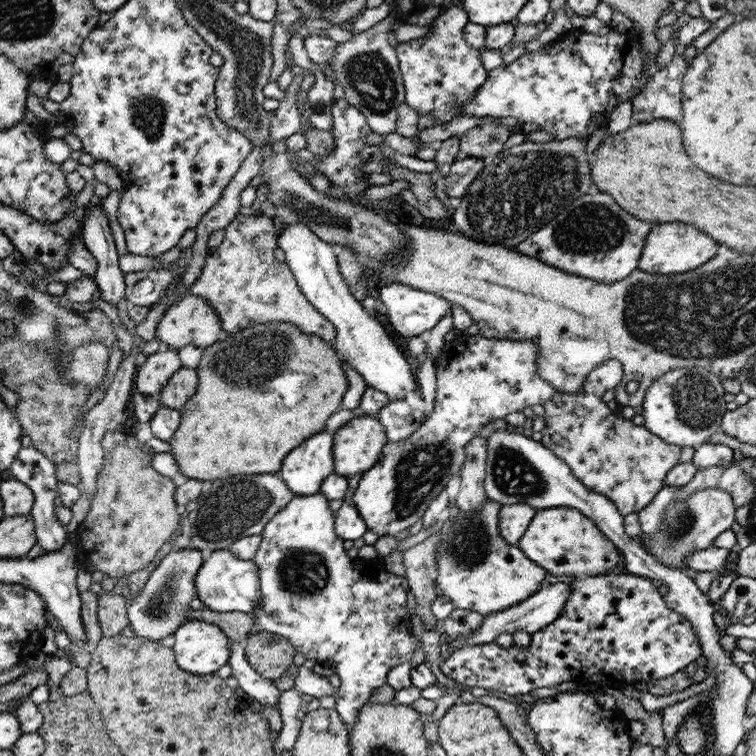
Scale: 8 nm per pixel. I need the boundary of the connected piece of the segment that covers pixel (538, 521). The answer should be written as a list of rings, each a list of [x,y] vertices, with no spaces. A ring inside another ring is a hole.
[[[569,507],[540,509],[517,547],[538,566],[555,576],[596,576],[621,568],[620,550],[582,512]]]

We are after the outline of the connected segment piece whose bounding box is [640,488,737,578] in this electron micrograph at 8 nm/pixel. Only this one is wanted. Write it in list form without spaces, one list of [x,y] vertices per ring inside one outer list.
[[[704,488],[699,492],[694,492],[685,500],[679,500],[675,495],[661,521],[661,528],[655,534],[649,534],[643,538],[640,544],[664,566],[678,568],[694,578],[697,572],[686,567],[684,558],[690,552],[711,548],[716,538],[732,527],[736,510],[731,495],[718,488]]]

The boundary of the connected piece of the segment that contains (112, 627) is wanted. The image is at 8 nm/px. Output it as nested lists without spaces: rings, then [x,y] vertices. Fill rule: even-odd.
[[[113,591],[99,594],[97,617],[104,638],[114,638],[130,624],[128,601]]]

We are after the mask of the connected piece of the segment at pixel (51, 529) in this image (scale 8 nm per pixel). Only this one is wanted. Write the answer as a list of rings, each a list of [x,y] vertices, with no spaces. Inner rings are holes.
[[[29,446],[20,448],[14,464],[10,466],[10,471],[12,472],[13,479],[27,484],[32,492],[34,492],[35,502],[31,515],[36,524],[37,544],[40,544],[40,547],[46,550],[46,552],[60,550],[64,544],[67,544],[70,534],[66,532],[65,526],[59,522],[56,513],[54,513],[54,499],[59,495],[57,490],[58,480],[55,476],[55,465],[36,447]]]

